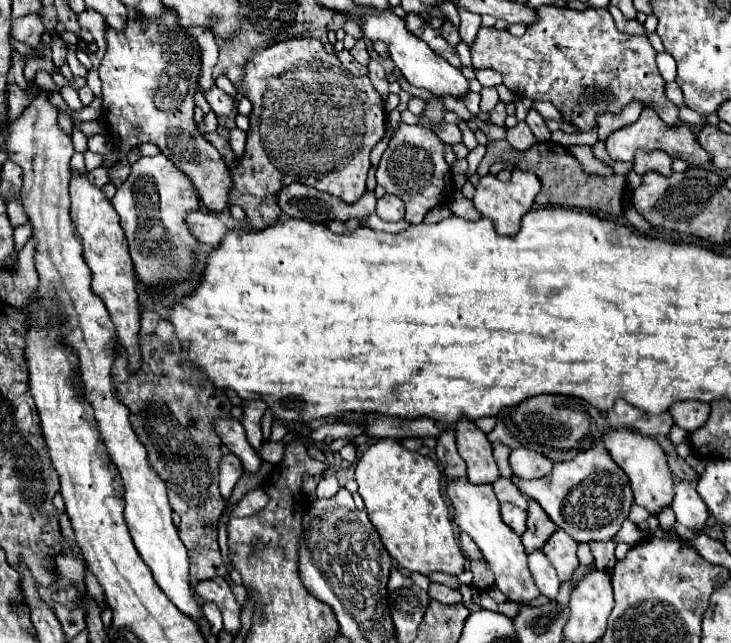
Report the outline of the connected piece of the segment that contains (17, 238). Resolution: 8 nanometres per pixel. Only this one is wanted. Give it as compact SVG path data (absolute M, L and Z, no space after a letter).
M25 224L25 226L15 228L13 237L15 242L15 250L19 252L19 250L25 246L25 242L31 238L31 226L29 226L29 224Z

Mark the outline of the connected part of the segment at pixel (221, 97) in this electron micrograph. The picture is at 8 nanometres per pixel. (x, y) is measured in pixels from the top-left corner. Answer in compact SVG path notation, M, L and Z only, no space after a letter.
M215 86L209 92L205 92L205 98L207 98L207 102L211 104L211 108L217 116L227 116L235 106L235 100Z

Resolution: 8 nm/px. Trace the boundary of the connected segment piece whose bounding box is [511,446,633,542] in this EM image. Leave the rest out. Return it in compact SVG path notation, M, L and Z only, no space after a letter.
M593 446L579 452L567 462L555 462L551 476L539 480L523 480L513 476L511 482L529 498L537 500L547 516L577 542L611 540L621 522L629 516L633 504L633 492L627 474L613 462L603 446Z

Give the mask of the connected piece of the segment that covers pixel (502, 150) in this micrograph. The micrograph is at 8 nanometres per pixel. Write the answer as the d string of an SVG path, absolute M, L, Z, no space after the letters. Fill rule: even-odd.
M493 140L487 144L487 152L495 150L495 156L499 156L505 162L511 162L519 170L531 170L541 180L541 192L535 198L535 204L553 204L563 208L589 208L597 212L607 212L609 216L619 216L623 212L621 198L627 184L625 174L613 174L613 176L591 176L585 174L581 164L571 156L571 152L555 142L537 142L525 152L513 150L505 140ZM607 186L607 188L605 188Z

